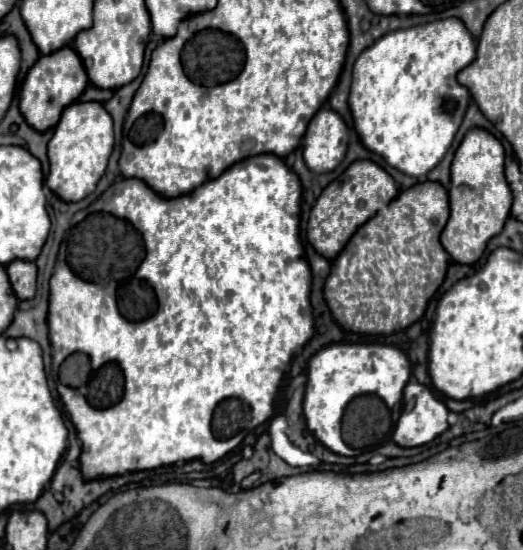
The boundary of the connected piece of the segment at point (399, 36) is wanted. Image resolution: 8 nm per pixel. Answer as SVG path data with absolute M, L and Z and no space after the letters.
M458 17L390 31L386 37L374 41L370 49L364 49L354 63L348 103L352 109L354 127L366 149L382 155L388 165L412 177L426 175L432 167L436 167L448 151L470 103L470 91L458 83L456 73L470 65L474 57L476 43Z

